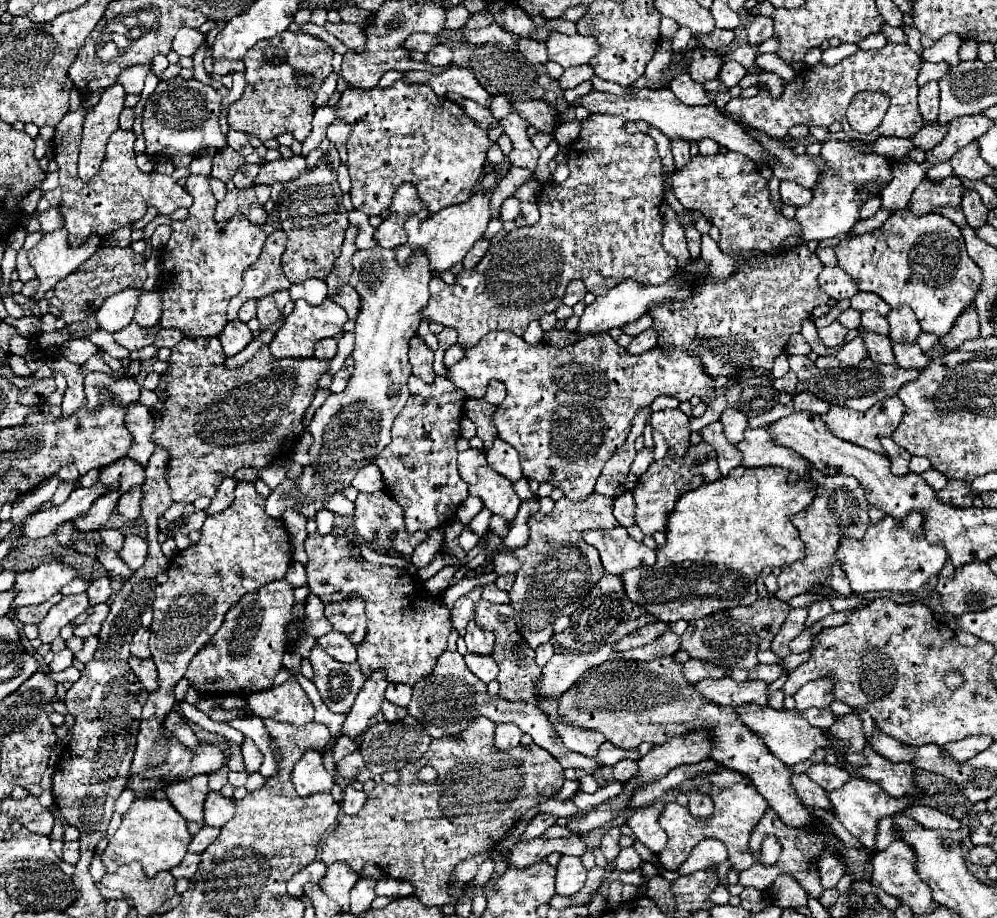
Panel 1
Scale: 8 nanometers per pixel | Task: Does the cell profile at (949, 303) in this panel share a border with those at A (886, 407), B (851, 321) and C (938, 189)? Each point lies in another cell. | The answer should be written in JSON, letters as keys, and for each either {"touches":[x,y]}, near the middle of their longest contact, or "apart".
{"A":"apart","B":"apart","C":{"touches":[920,216]}}

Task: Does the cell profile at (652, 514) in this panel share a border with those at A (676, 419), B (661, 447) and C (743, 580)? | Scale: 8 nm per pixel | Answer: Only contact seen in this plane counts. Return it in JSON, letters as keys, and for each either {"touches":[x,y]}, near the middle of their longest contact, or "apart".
{"A":{"touches":[679,456]},"B":{"touches":[662,457]},"C":{"touches":[683,494]}}

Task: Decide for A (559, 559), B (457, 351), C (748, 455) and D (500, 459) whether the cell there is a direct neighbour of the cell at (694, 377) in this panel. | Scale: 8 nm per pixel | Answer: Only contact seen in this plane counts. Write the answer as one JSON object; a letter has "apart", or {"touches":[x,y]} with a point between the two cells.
{"A":{"touches":[578,499]},"B":{"touches":[459,360]},"C":"apart","D":{"touches":[516,450]}}

